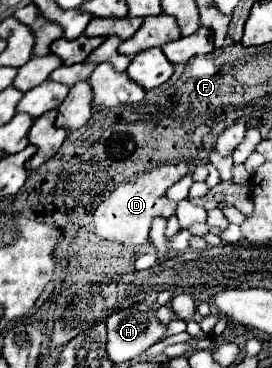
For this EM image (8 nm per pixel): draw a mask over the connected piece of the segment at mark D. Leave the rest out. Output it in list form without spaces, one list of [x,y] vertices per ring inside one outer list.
[[[166,164],[160,168],[154,168],[142,176],[138,176],[132,182],[126,182],[118,186],[108,200],[104,200],[96,212],[94,212],[94,226],[96,226],[96,236],[112,242],[120,242],[124,246],[142,246],[148,242],[150,226],[154,218],[164,218],[168,220],[170,216],[176,214],[176,202],[166,198],[166,190],[176,184],[180,178],[188,174],[188,164]]]

